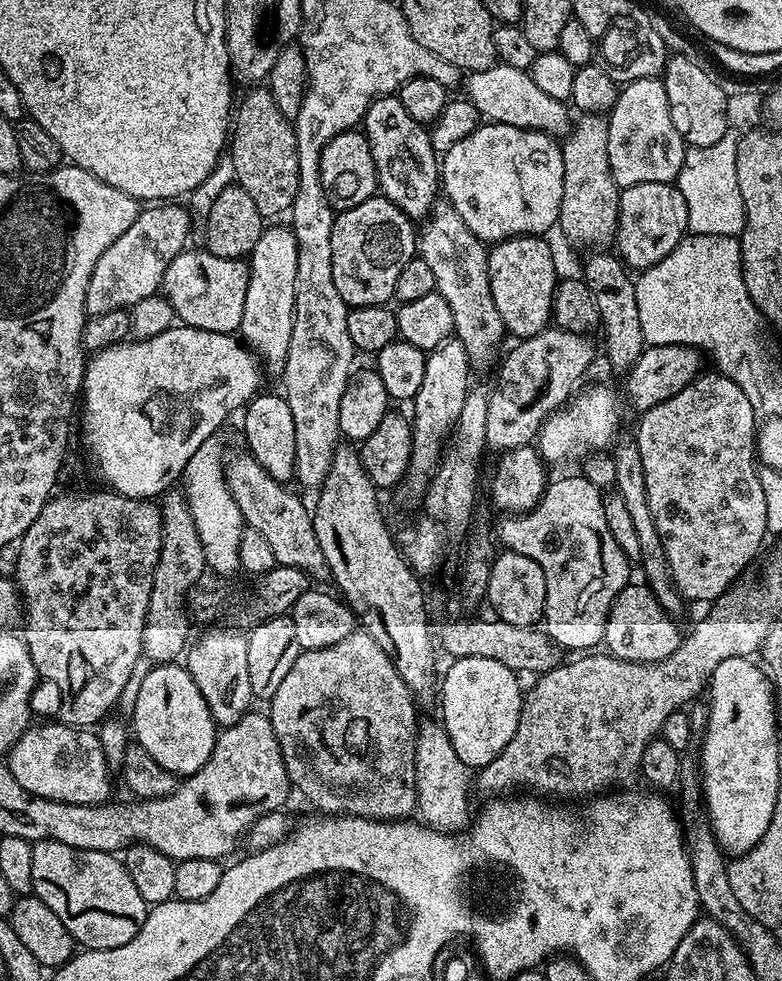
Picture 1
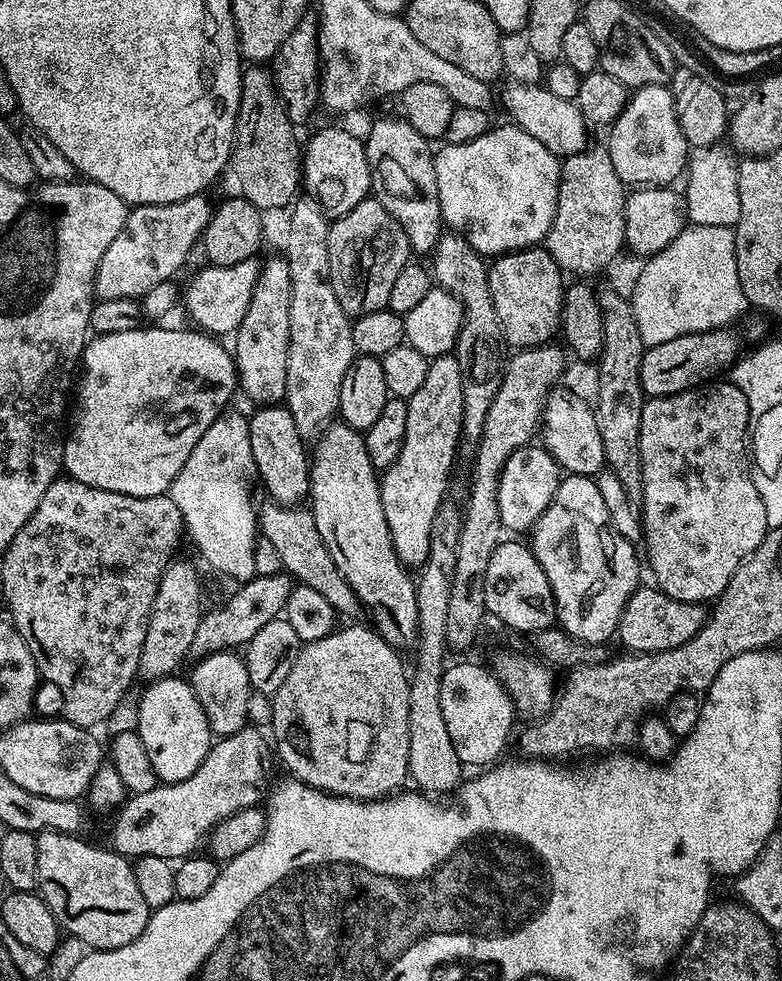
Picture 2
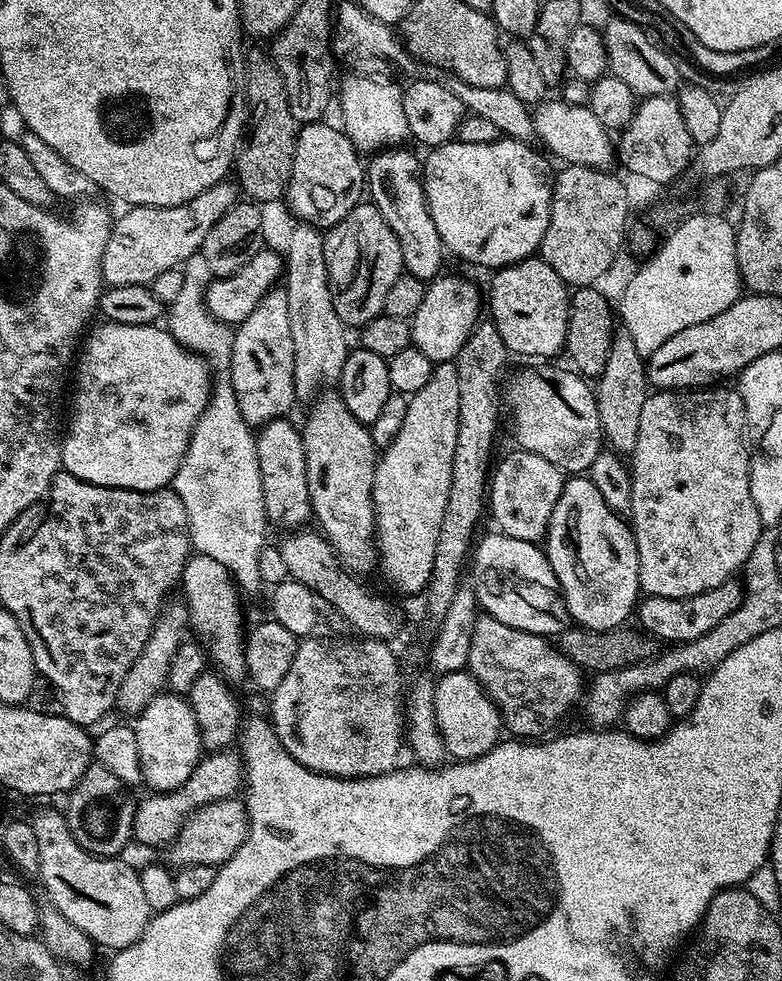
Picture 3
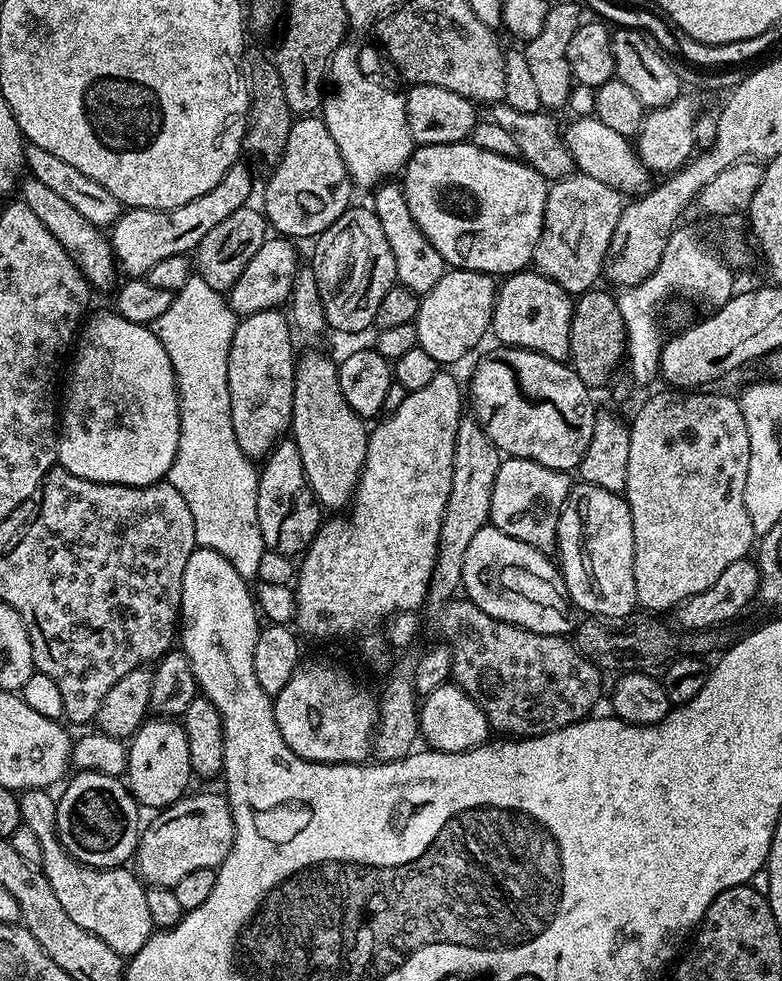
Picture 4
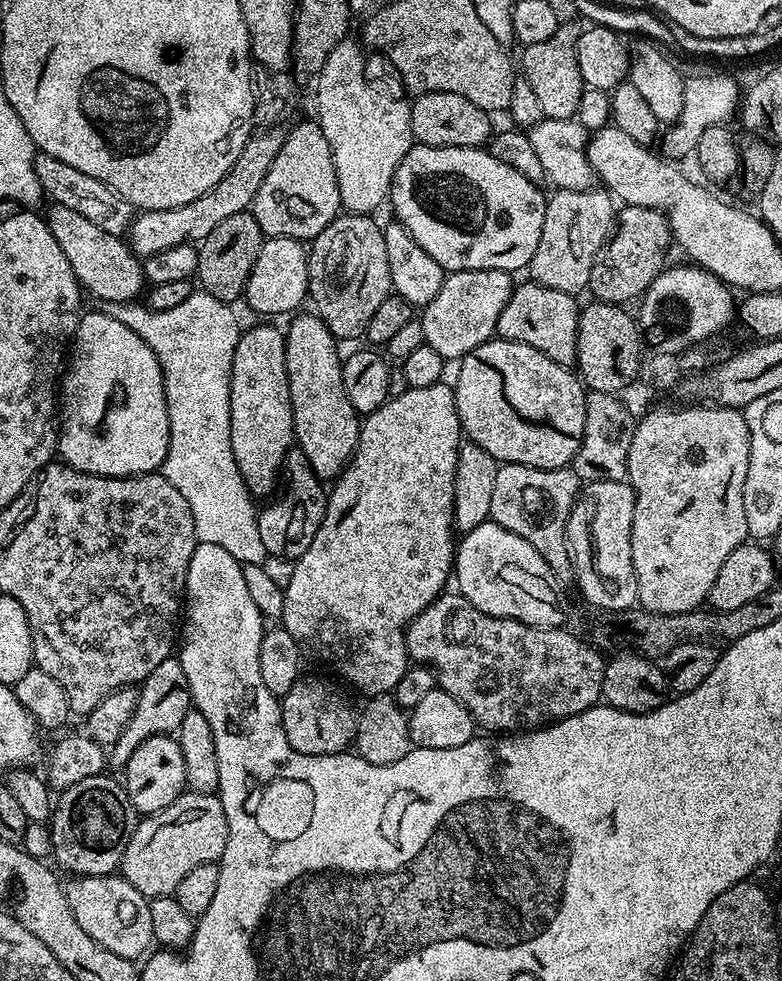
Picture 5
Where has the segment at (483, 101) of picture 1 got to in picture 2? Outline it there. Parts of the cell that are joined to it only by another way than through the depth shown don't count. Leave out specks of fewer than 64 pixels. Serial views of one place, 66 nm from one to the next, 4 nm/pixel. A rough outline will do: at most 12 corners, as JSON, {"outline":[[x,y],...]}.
{"outline":[[508,82],[507,119],[567,158],[589,147],[573,101]]}

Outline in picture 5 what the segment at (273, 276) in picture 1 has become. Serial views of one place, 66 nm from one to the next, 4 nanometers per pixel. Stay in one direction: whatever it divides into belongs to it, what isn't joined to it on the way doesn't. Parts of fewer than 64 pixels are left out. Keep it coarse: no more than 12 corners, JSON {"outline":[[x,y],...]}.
{"outline":[[241,331],[230,446],[248,491],[294,444],[284,332]]}

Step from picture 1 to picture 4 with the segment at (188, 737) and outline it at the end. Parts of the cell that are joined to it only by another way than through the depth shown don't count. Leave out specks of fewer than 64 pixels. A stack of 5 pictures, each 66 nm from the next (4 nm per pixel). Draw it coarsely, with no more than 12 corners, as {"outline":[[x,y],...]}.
{"outline":[[149,718],[131,737],[126,783],[163,810],[194,780],[183,723]]}

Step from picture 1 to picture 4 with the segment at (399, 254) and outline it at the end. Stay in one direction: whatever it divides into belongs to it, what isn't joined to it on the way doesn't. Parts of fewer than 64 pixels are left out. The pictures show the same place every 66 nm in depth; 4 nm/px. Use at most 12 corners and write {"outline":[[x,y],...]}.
{"outline":[[350,206],[315,241],[336,332],[375,325],[397,283],[371,207]]}

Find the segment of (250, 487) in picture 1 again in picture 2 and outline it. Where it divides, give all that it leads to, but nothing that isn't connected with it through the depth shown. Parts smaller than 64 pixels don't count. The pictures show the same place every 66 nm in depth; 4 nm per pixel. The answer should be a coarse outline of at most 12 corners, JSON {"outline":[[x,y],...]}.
{"outline":[[265,499],[258,532],[296,584],[341,617],[360,600],[338,574],[311,511]]}

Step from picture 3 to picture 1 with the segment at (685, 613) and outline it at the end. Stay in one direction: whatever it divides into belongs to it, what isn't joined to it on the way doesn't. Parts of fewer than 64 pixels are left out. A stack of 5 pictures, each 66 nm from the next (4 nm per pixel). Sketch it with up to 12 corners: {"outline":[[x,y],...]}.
{"outline":[[643,582],[610,606],[607,655],[656,664],[678,650],[677,621]]}

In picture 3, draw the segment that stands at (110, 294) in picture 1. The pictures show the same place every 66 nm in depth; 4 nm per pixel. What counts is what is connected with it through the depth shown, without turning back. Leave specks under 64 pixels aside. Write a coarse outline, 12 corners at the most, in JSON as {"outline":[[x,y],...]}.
{"outline":[[237,185],[117,215],[100,263],[110,288],[151,286],[204,247]]}

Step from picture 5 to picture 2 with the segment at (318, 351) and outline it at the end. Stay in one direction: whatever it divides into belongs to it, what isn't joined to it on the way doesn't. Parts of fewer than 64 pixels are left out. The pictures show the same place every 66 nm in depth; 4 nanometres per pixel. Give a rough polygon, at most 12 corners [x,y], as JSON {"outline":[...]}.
{"outline":[[363,435],[311,449],[310,511],[371,627],[416,639],[416,582],[397,559]]}

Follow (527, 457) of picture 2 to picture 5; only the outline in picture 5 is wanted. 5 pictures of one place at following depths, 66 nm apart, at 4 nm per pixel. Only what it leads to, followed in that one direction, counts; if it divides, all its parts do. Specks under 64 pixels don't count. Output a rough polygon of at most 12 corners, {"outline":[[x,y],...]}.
{"outline":[[500,464],[490,519],[560,581],[574,569],[571,467]]}

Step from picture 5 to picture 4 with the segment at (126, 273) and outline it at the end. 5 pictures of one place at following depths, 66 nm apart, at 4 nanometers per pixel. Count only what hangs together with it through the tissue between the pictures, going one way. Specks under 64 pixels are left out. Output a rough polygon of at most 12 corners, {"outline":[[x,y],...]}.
{"outline":[[31,178],[19,199],[93,289],[117,287],[112,241]]}

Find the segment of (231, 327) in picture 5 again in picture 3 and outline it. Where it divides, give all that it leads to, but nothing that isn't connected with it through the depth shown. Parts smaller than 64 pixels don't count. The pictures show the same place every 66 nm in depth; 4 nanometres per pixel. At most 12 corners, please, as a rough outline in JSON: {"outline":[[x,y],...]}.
{"outline":[[203,254],[166,327],[214,373],[170,487],[201,556],[261,591],[270,525],[233,329],[208,311]]}

